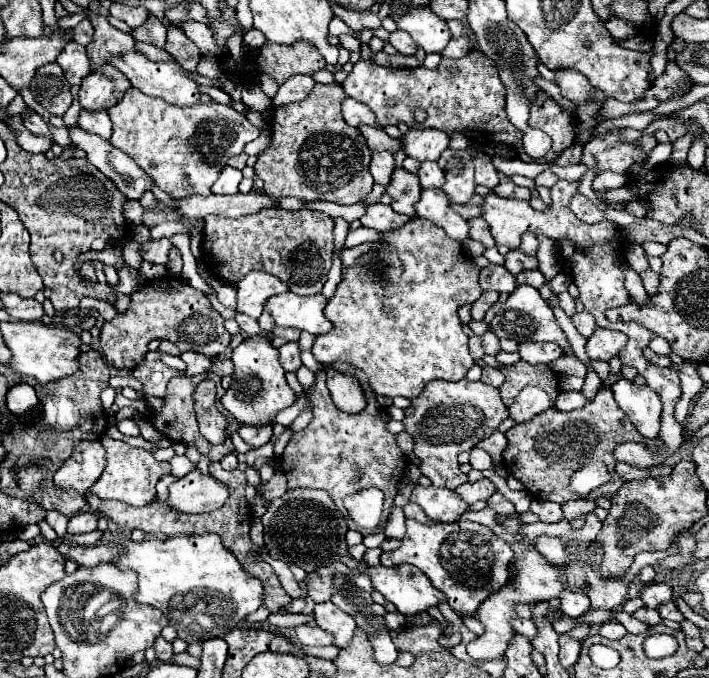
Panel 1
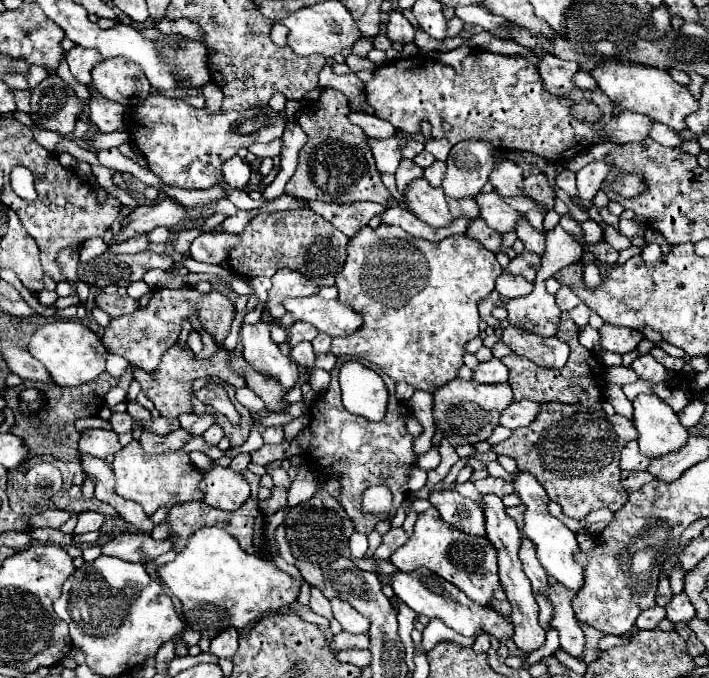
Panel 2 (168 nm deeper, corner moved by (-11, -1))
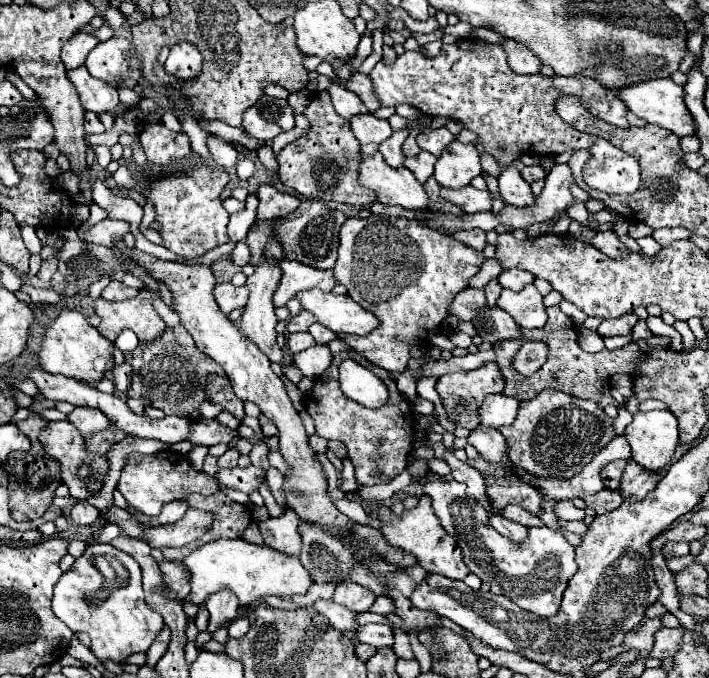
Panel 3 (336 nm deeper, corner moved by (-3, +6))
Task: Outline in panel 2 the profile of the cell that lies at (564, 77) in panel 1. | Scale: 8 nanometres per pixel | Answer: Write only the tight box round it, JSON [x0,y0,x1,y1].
[538,54,578,96]

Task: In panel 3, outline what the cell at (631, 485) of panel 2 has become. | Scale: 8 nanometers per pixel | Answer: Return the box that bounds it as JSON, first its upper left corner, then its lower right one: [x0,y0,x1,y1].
[600,459,626,489]

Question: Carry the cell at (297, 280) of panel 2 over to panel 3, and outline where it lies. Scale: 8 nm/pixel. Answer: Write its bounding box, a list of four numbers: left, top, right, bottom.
[274,261,336,307]

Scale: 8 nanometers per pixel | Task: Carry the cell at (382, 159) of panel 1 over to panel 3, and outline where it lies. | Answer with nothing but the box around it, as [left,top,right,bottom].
[352,113,392,145]

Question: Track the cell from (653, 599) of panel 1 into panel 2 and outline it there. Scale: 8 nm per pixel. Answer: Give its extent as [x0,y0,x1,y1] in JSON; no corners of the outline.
[670,566,684,594]

